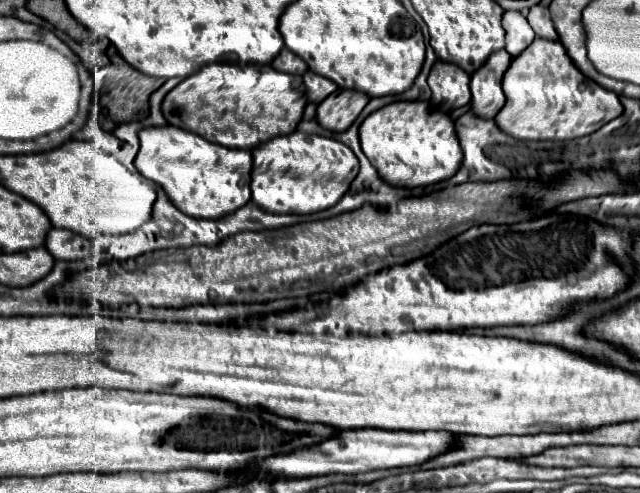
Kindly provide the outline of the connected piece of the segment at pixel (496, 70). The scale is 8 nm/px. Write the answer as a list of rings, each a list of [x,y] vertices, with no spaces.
[[[499,50],[471,74],[471,110],[481,118],[495,118],[499,108],[505,104],[501,90],[501,78],[511,64],[511,56]]]

